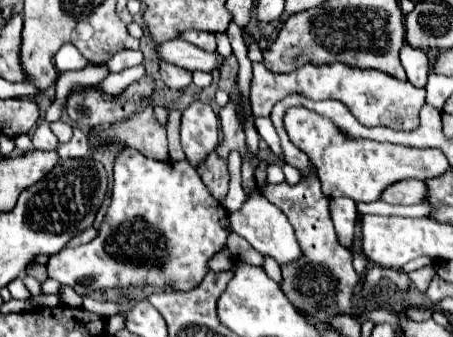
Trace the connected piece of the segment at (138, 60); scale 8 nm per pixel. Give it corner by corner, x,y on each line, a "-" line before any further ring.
139,49
137,51
119,51
117,55
113,55
113,59
107,61
107,69
109,69
109,73
121,73
121,71
141,65
141,63
143,63
143,53

